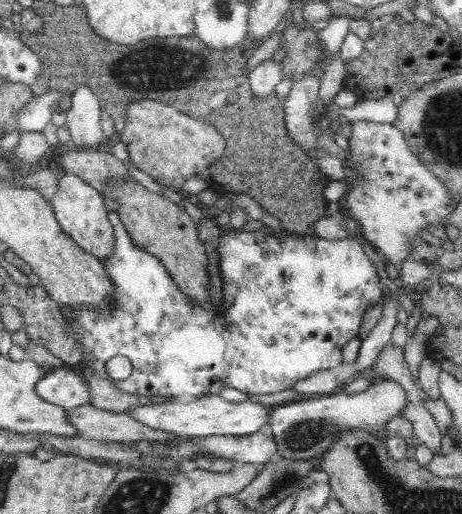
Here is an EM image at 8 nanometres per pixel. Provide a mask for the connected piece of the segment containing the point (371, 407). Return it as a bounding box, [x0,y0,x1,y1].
[270,379,408,459]

